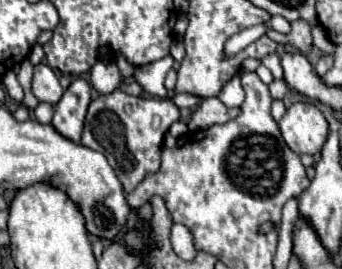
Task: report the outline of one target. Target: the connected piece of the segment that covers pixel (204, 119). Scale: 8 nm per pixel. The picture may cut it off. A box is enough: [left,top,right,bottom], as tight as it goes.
[188,98,240,130]

